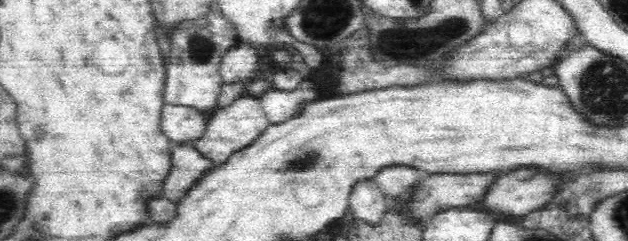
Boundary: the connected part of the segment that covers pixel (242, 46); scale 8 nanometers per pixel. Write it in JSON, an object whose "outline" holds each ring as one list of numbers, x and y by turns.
{"outline":[[240,41,223,56,219,66,220,86,247,84,256,74,257,60,255,47]]}

